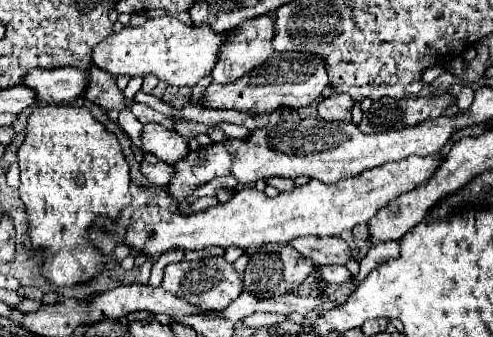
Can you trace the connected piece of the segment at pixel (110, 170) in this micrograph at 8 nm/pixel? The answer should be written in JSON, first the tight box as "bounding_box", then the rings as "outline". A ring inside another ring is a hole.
{"bounding_box":[18,106,130,286],"outline":[[[34,106],[34,112],[26,124],[26,136],[22,146],[18,148],[18,166],[20,166],[20,200],[28,210],[30,238],[34,248],[42,248],[48,254],[44,260],[42,274],[54,282],[56,286],[74,286],[78,282],[86,282],[102,270],[102,256],[98,256],[96,248],[84,240],[88,226],[94,216],[110,216],[116,218],[122,208],[130,204],[130,176],[128,162],[122,154],[118,138],[114,132],[106,130],[86,106]],[[84,174],[84,184],[76,182],[76,176]]]}

